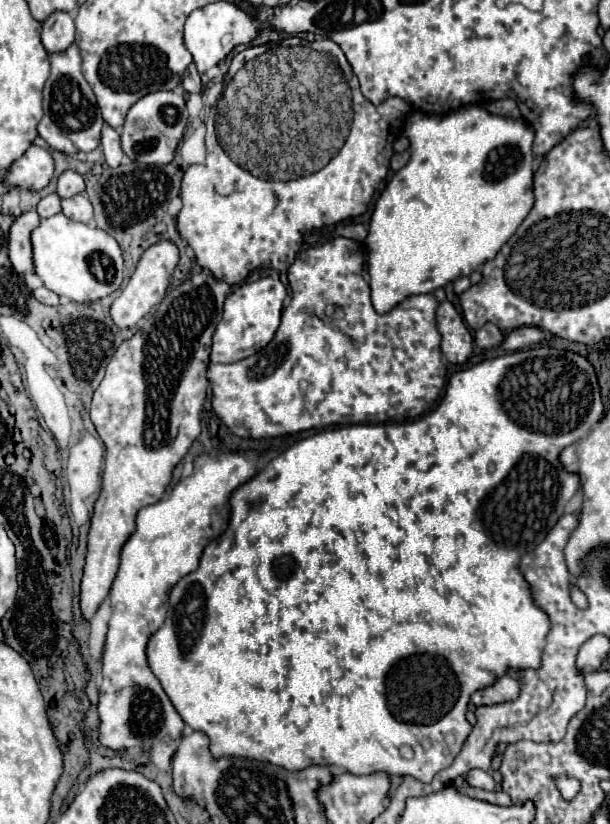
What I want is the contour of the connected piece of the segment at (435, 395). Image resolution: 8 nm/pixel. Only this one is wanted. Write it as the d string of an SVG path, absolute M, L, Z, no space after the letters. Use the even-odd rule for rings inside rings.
M335 236L335 238L327 240L323 246L315 246L315 248L309 248L309 250L301 252L287 270L287 280L289 280L289 286L291 286L291 302L281 314L281 324L279 324L273 340L261 352L257 352L257 354L253 354L245 360L231 362L231 364L211 364L209 366L207 380L209 380L211 390L213 390L213 410L229 426L229 430L233 434L237 434L241 438L275 438L275 436L283 436L283 434L295 434L295 432L303 432L303 430L313 430L313 428L325 428L325 426L333 425L361 424L361 422L383 424L383 422L403 422L403 420L409 422L409 420L419 418L423 412L427 412L429 408L435 406L435 402L439 400L439 394L445 386L445 380L447 380L445 364L441 360L441 346L439 346L441 344L441 334L437 332L437 324L435 324L435 308L437 308L439 300L431 294L409 296L403 302L399 302L393 310L389 310L385 314L377 314L373 304L371 304L371 298L369 298L369 284L361 276L363 274L363 264L365 264L363 244L359 244L355 240L349 240L349 238L343 238L343 236ZM329 304L349 308L349 314L345 314L339 320L329 318L325 314L325 308Z

